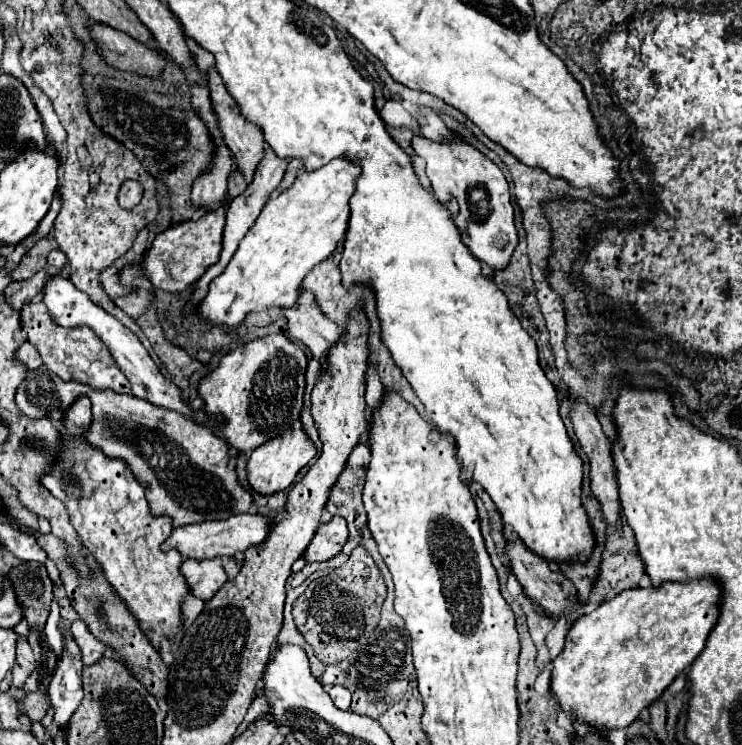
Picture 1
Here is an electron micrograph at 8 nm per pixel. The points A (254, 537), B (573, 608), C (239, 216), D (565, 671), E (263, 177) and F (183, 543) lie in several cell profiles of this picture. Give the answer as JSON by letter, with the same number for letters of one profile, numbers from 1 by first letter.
{"A":1,"B":2,"C":3,"D":4,"E":3,"F":1}

